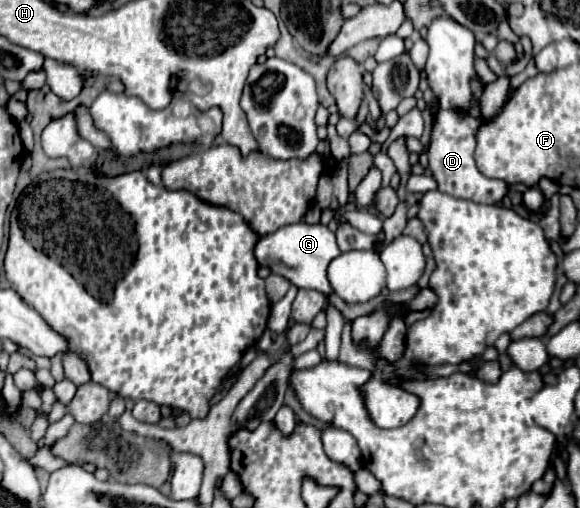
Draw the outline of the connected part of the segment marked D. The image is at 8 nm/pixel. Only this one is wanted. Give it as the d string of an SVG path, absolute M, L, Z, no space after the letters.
M441 16L429 26L427 44L427 82L435 94L435 100L439 102L431 128L429 170L439 184L439 190L453 198L465 198L479 204L501 204L501 200L509 194L509 184L505 180L487 178L477 170L475 164L475 136L477 130L485 124L483 118L469 114L469 108L477 102L477 96L471 90L471 82L479 78L475 70L475 36L471 30L463 28L449 16Z

